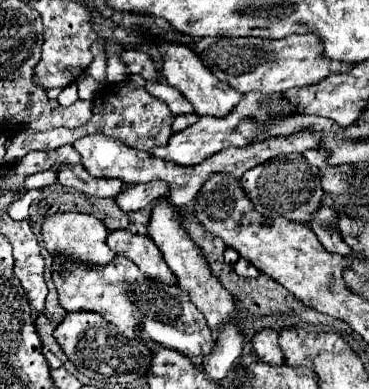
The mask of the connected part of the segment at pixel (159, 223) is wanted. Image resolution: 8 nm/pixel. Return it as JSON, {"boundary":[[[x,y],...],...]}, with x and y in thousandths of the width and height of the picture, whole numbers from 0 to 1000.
{"boundary":[[[453,506],[425,512],[425,522],[415,527],[409,568],[404,568],[404,609],[436,640],[453,681],[463,686],[469,707],[480,712],[480,733],[512,753],[518,779],[556,810],[561,830],[566,830],[566,841],[577,851],[599,846],[610,830],[621,830],[626,820],[642,815],[642,794],[637,794],[637,779],[631,779],[626,753],[572,702],[572,686],[561,676],[561,661],[550,661],[545,640],[518,620],[512,599],[491,578],[491,548],[485,548],[485,537],[474,527],[463,527],[453,517]]]}

